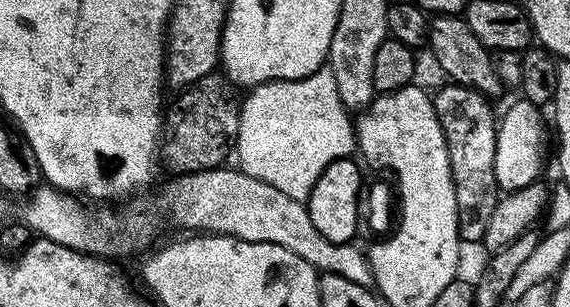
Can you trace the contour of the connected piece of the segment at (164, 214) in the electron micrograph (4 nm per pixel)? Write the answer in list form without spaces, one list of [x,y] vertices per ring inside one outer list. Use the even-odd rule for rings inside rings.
[[[226,169],[171,177],[171,182],[159,188],[158,198],[131,197],[125,203],[126,210],[119,214],[114,210],[85,210],[78,203],[81,201],[42,184],[25,199],[26,207],[20,218],[37,237],[95,256],[114,256],[110,254],[120,253],[122,246],[142,246],[161,228],[162,222],[167,222],[178,232],[227,234],[229,238],[249,242],[280,244],[280,248],[296,252],[300,260],[308,260],[322,274],[344,276],[352,284],[374,286],[374,273],[364,250],[354,242],[333,242],[320,236],[316,224],[312,224],[307,203],[292,200],[292,196],[272,188],[272,184],[264,184],[264,180],[256,180],[256,176],[248,176],[243,170]]]

